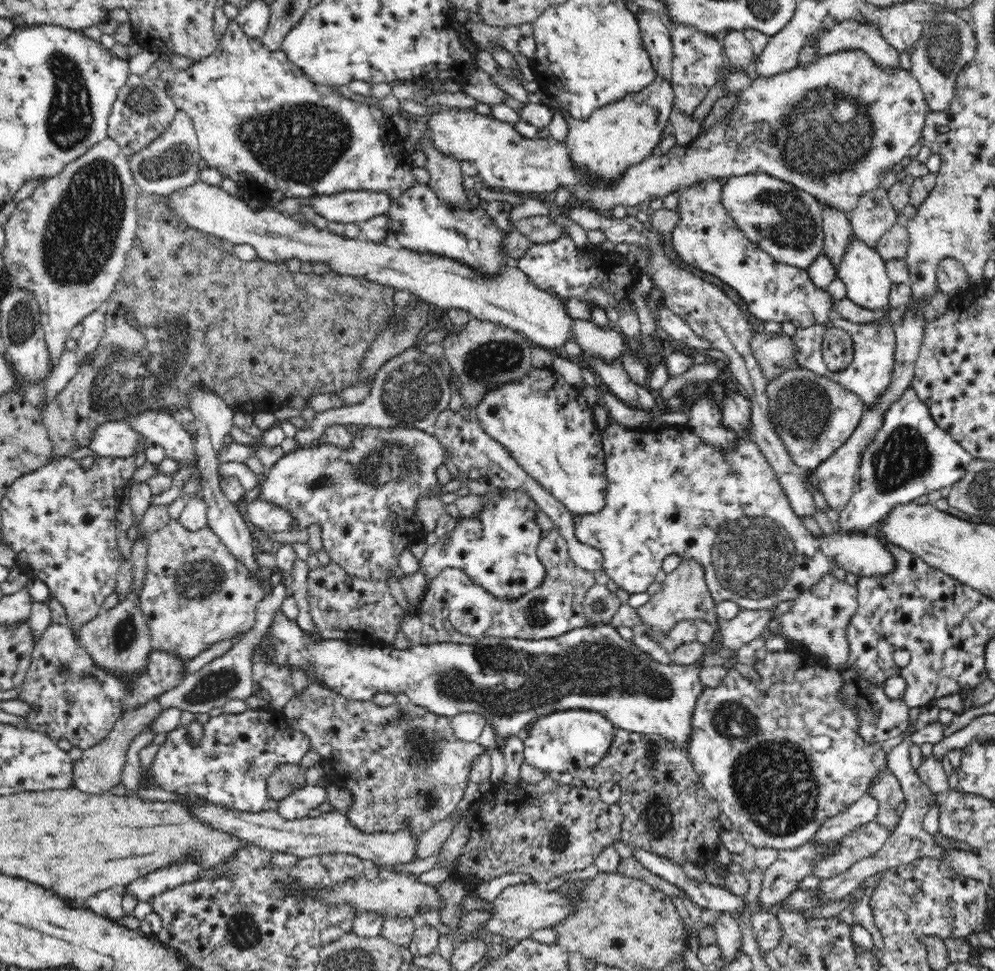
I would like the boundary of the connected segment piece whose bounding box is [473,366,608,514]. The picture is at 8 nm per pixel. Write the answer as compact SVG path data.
M532 366L520 380L490 388L480 402L476 402L473 410L486 434L505 446L524 471L561 500L571 513L594 514L604 508L608 480L601 430L596 427L592 409L582 396L581 389L568 384L552 368Z

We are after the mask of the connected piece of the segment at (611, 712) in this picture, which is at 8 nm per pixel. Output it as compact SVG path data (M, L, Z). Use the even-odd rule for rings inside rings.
M278 611L274 617L271 629L271 642L269 646L269 652L271 652L271 658L274 663L278 665L290 665L292 669L304 669L308 673L309 679L318 679L322 681L326 687L329 687L335 694L344 696L346 699L356 701L368 701L378 692L388 692L396 696L399 693L406 694L412 703L428 710L430 713L452 718L456 714L461 713L475 713L481 715L489 724L494 728L496 732L496 740L498 748L503 752L505 737L518 735L523 729L528 729L533 721L536 721L540 717L550 715L552 713L564 711L564 710L588 710L602 714L604 718L608 719L608 722L612 723L615 729L626 730L636 732L639 734L656 734L662 736L668 741L678 745L680 747L688 747L689 735L692 735L692 714L696 700L700 697L702 691L705 690L699 680L698 668L696 666L676 665L665 666L658 662L652 661L652 658L634 643L627 642L620 637L620 634L614 627L610 625L595 625L594 627L579 628L569 630L566 634L561 634L556 638L540 638L540 640L528 640L522 638L494 638L494 637L482 637L474 641L472 645L456 644L456 643L434 643L431 645L415 644L408 650L396 650L391 645L385 645L383 647L352 645L348 641L340 639L324 639L323 641L314 641L312 637L308 637L298 625L296 621L290 621L288 617L284 616L282 611Z

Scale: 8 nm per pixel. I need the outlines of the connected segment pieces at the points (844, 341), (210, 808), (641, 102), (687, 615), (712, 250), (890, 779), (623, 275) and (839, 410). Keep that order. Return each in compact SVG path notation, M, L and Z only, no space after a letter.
M828 328L822 342L822 359L831 371L843 371L853 360L853 341L842 329Z
M200 799L194 801L192 805L189 800L184 800L184 804L177 802L176 804L183 806L200 823L210 825L212 829L224 831L232 837L247 841L248 844L260 846L272 853L284 852L284 854L306 858L324 853L344 852L363 858L365 863L371 862L376 865L414 862L414 856L416 856L418 842L416 842L416 837L410 835L408 829L399 833L364 833L350 824L346 814L337 811L324 812L316 818L305 817L290 821L281 818L277 812L272 810L246 813L218 806L210 803L210 801Z
M657 74L656 78L639 93L624 97L621 101L596 109L587 119L576 120L569 112L560 108L553 98L542 94L545 104L559 108L568 123L568 136L565 140L568 157L574 169L582 173L585 184L591 186L614 186L631 166L642 162L652 154L660 142L662 130L668 124L673 108L674 91L671 81Z
M684 559L679 566L670 574L666 575L661 583L660 589L650 596L650 600L636 609L636 615L640 617L640 623L644 625L642 635L648 635L651 638L652 631L660 631L664 637L680 621L695 621L700 618L708 621L713 627L718 626L719 617L714 612L716 603L712 601L712 595L708 592L706 581L704 581L704 569L690 559Z
M728 176L706 178L706 181L697 181L678 192L676 210L680 221L666 240L670 252L676 253L680 262L712 274L734 288L758 322L790 322L796 328L828 325L834 302L828 291L814 287L807 270L778 263L746 237L724 209L722 198L728 179Z
M880 768L872 776L872 780L866 788L866 793L878 802L878 811L874 822L879 827L886 829L891 835L901 820L898 809L900 804L904 802L904 795L900 781L888 768Z
M567 233L554 242L533 244L525 256L516 260L516 267L538 289L546 291L560 299L564 306L572 299L582 301L595 316L596 311L614 308L620 314L637 299L635 284L642 274L636 262L631 264L627 256L617 252L604 252L596 248L578 249L574 239Z
M804 367L788 369L784 374L778 375L779 377L769 382L766 387L769 398L769 416L791 459L800 468L815 471L820 463L829 459L852 436L867 406L857 394L840 383Z

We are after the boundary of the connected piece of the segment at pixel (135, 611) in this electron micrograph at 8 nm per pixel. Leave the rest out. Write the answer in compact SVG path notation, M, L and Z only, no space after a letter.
M132 518L132 527L136 528L137 536L131 546L132 586L126 598L108 610L102 611L94 620L83 624L79 630L80 647L92 657L94 665L113 676L120 678L130 686L138 680L148 666L148 657L152 652L151 634L146 617L140 608L139 596L143 587L148 564L148 532L143 532L142 520L136 522Z

